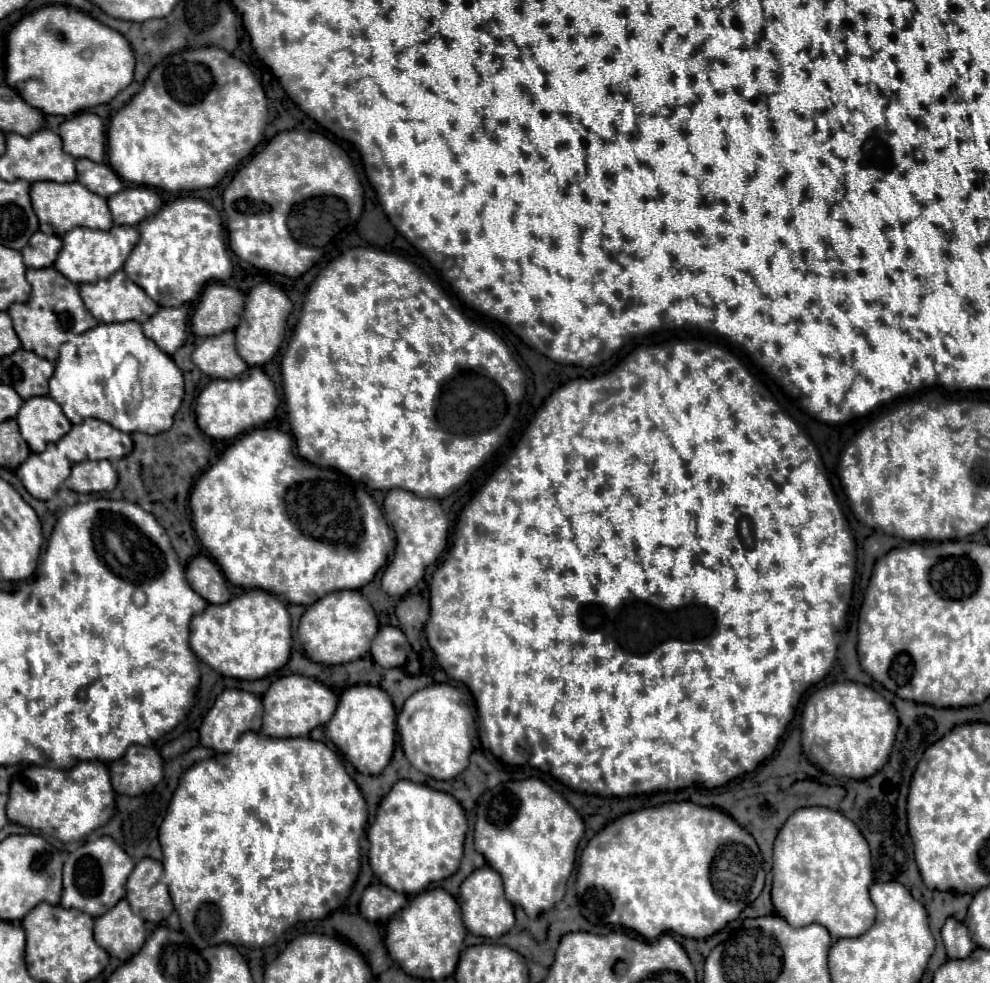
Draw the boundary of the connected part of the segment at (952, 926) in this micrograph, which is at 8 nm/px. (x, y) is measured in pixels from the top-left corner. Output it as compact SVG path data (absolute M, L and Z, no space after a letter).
M948 917L942 927L942 941L948 953L948 959L964 959L968 957L968 951L974 949L974 943L968 935L968 929L964 923L956 921L954 917Z

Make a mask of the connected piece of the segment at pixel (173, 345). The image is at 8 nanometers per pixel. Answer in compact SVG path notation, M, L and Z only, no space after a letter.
M160 307L142 327L144 335L152 339L164 353L172 355L186 339L188 309L182 307Z

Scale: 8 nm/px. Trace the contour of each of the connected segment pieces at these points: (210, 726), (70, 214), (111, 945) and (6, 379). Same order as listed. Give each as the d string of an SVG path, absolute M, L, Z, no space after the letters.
M224 689L218 697L208 715L200 725L200 743L204 747L214 749L216 753L228 753L234 747L234 741L244 731L258 731L262 725L262 703L260 697L242 689Z
M36 181L32 183L32 207L40 221L40 231L48 235L64 235L64 231L70 231L72 227L92 227L106 231L112 227L112 215L108 211L106 199L100 195L92 195L82 183L56 183L56 181Z
M120 899L112 909L94 919L94 937L108 955L126 961L144 945L144 919L130 909L126 899Z
M18 349L16 353L2 359L2 369L2 383L8 383L22 399L48 395L48 379L54 371L54 363L48 359Z

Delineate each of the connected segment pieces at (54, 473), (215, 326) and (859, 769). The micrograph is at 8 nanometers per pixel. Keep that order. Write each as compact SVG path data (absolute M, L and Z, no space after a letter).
M48 443L46 451L30 453L16 469L16 475L32 497L50 499L64 485L70 469L72 463L58 453L54 443Z
M212 283L204 289L200 297L200 303L190 321L190 329L198 337L218 335L220 331L236 329L242 309L244 293L222 283Z
M832 683L816 689L802 709L802 751L830 775L866 779L886 765L896 729L896 709L880 693L862 683Z

